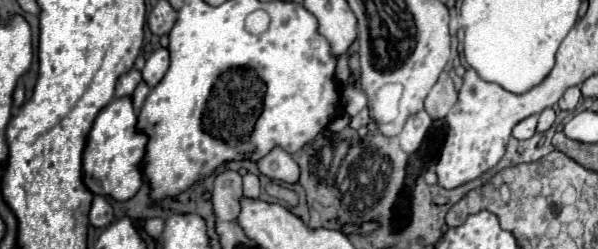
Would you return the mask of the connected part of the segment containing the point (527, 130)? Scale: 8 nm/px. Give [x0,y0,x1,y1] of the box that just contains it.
[512,115,538,139]

